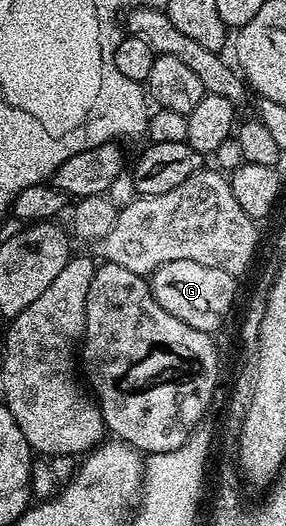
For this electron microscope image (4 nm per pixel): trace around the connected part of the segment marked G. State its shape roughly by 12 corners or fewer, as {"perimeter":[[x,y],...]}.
{"perimeter":[[187,260],[149,276],[161,309],[215,333],[236,276]]}

